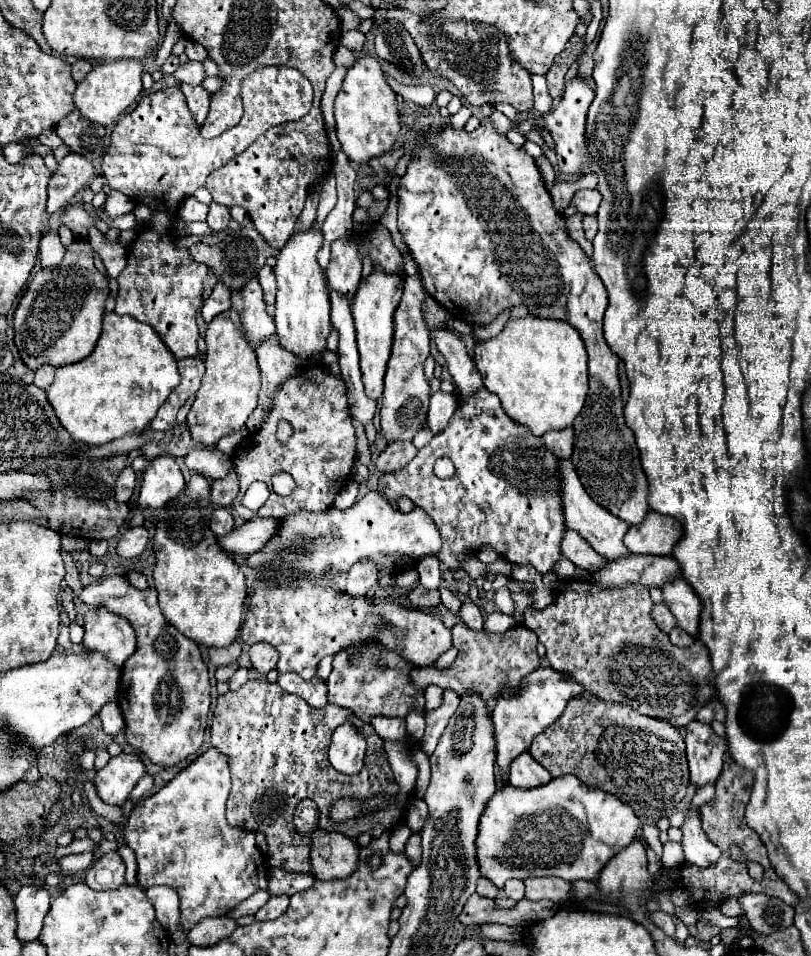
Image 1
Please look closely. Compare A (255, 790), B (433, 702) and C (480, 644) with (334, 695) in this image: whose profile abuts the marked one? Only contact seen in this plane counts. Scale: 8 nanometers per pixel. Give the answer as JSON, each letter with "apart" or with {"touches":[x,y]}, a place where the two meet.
{"A":{"touches":[351,711]},"B":{"touches":[424,700]},"C":{"touches":[413,682]}}

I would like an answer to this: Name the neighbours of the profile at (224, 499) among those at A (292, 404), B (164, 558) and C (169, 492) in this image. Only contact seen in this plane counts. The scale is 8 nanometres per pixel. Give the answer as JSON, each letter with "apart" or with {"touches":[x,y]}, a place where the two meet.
{"A":{"touches":[238,484]},"B":{"touches":[210,493]},"C":"apart"}

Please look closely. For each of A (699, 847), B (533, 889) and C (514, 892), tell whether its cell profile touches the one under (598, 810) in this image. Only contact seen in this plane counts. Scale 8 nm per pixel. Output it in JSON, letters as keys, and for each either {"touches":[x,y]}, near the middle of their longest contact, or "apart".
{"A":"apart","B":{"touches":[548,876]},"C":{"touches":[510,879]}}

